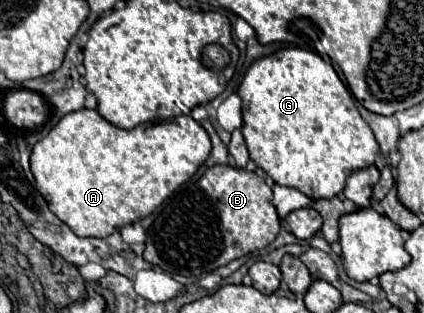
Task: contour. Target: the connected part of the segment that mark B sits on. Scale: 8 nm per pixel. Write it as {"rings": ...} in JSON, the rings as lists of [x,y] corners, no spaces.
{"rings":[[[212,166],[204,172],[200,180],[178,188],[160,206],[156,220],[152,222],[148,230],[144,260],[154,266],[160,266],[164,272],[194,278],[206,272],[214,272],[216,268],[226,266],[228,262],[248,252],[268,246],[276,238],[278,230],[280,230],[280,220],[272,204],[272,188],[266,184],[266,180],[258,172],[232,168],[232,166]]]}

